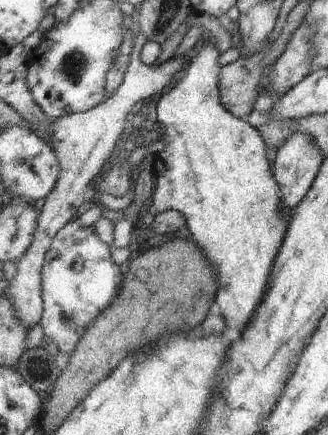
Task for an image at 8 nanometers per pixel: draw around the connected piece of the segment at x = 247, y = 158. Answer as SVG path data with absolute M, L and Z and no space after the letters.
M207 37L208 42L188 62L180 82L168 89L156 104L158 121L164 126L164 139L157 151L165 169L157 174L156 189L148 213L156 216L177 210L186 217L193 240L206 254L215 272L217 293L214 307L223 316L228 333L242 328L248 316L254 314L256 306L262 301L289 216L286 217L281 210L279 185L268 170L263 138L259 131L243 119L236 118L218 102L218 52L213 39Z

